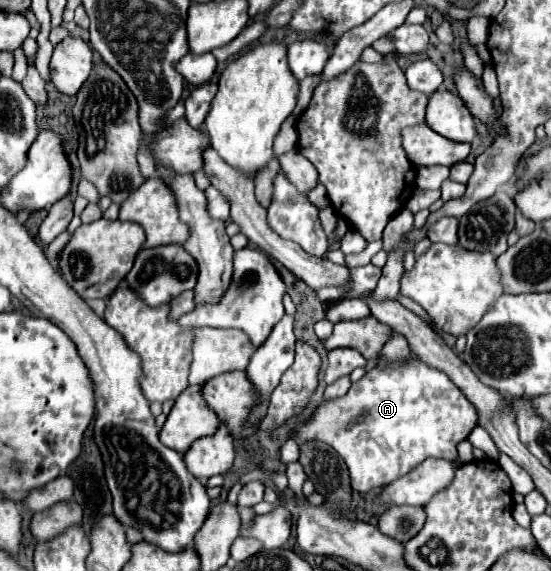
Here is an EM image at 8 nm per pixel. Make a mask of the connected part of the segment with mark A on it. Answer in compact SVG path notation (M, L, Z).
M410 354L410 358L402 364L386 366L386 368L372 368L366 376L352 384L346 396L322 400L316 410L294 426L290 438L296 440L298 446L320 440L332 446L346 462L350 470L352 490L354 492L370 492L374 488L384 488L396 478L408 474L414 466L424 462L426 458L444 458L456 460L456 444L466 440L468 434L476 428L478 414L476 408L464 398L464 394L454 386L448 376L428 364L424 364L418 356Z

